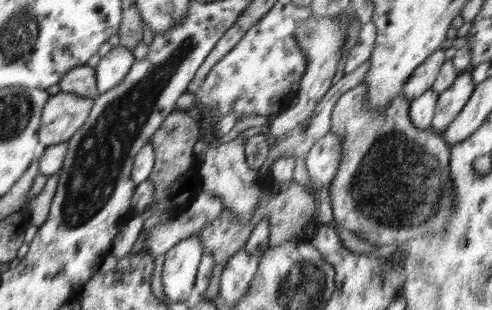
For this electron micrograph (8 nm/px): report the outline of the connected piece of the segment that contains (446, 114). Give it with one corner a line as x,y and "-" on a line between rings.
471,69
461,72
454,79
453,85
438,95
430,130
440,134
447,130
471,98
475,87

